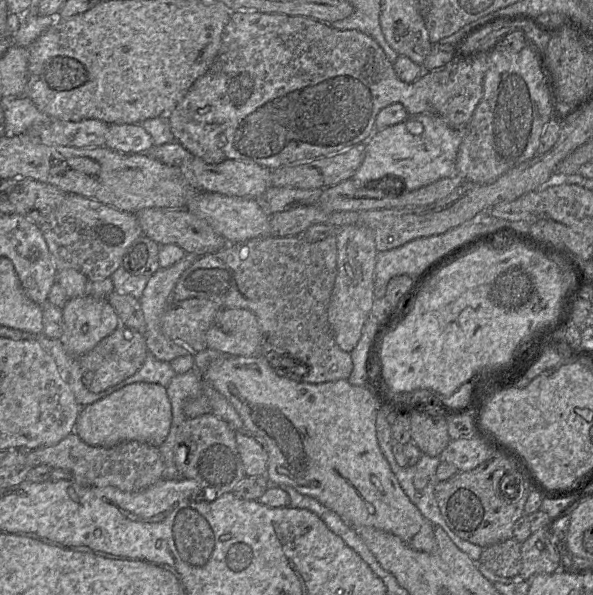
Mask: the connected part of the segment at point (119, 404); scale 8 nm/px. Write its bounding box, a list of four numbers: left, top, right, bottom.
[75,382,172,447]

